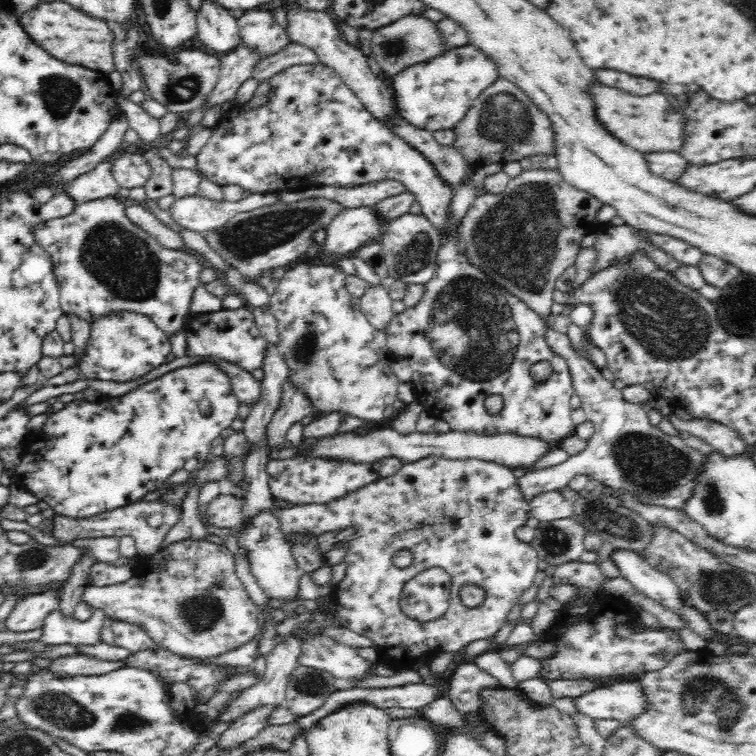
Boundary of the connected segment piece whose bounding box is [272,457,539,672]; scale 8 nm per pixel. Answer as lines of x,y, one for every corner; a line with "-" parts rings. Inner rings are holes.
429,457
424,458
418,462
405,463
405,465
398,470
396,474
392,476
380,479
376,482
371,482
366,486
362,486
354,492
345,494
343,497
335,498
333,501
325,502
324,504
301,504
292,505
288,508
272,508
272,512
277,516
281,523
281,532
284,533
284,538
290,535
310,533
310,535
319,536
326,532
340,532
346,528
356,527
355,538
347,542
347,547
343,548
342,560
347,564
347,571
345,577
339,583
334,586
334,590
331,592
330,599
332,604
336,608
338,616
340,616
341,626
349,628
352,632
360,634
360,636
366,636
375,643
375,647
381,654
379,656
378,664
388,665
394,670
394,672
402,670
407,666
416,664
417,662
424,662
426,659
434,658
438,656
440,652
450,652
451,654
463,653
466,648
469,647
471,642
476,640
492,640
496,636
496,632
507,623
509,612
512,607
518,603
518,598
524,594
524,590
532,586
534,582
534,576
538,572
538,561
539,556
536,552
535,547
531,544
527,544
520,541
515,537
515,530
519,527
526,526
528,518
530,518
530,505
523,497
520,492
518,478
514,476
510,467
504,465
498,465
494,462
484,462
477,460
476,458
466,458
464,460
455,460
442,457
-
398,550
410,550
414,554
414,561
406,569
398,568
392,563
392,556
398,552
-
428,567
442,567
448,574
452,581
451,584
451,600
450,606
446,613
442,617
437,618
430,622
417,621
416,619
410,618
408,615
403,613
400,606
400,599
403,594
404,585
411,581
419,572
428,570
-
466,585
478,585
485,592
485,597
480,606
476,608
468,608
460,604
459,591

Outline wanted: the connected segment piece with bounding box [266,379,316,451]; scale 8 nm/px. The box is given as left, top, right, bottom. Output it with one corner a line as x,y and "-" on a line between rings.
286,379
279,408
275,411
266,432
269,451
289,446
285,436
288,429
296,422
308,421
315,415
316,409
307,395
297,386
293,386
290,379

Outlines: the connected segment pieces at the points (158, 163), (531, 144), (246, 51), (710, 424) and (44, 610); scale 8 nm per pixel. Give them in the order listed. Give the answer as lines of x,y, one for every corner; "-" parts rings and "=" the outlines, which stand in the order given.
160,139
160,142
156,143
156,148
151,147
149,151
143,153
144,158
147,159
151,166
152,176
146,185
144,185
146,198
150,200
158,200
163,196
173,194
173,179
172,179
172,168
166,163
166,159
163,159
158,154
158,146
165,143
165,139
=
498,77
498,80
483,90
482,94
474,100
464,118
456,123
453,128
455,139
451,144
457,151
460,151
462,158
469,167
480,167
492,162
521,161
523,158
532,155
554,155
555,156
555,131
549,116
536,106
535,102
515,83
=
241,44
234,51
219,55
219,59
220,74
204,110
234,99
240,84
252,77
252,70
261,58
258,51
=
673,412
667,417
678,432
688,432
691,438
696,436
702,439
720,455
731,458
742,455
748,450
746,443
738,437
736,431
718,422
705,419
680,420
=
60,591
36,593
20,599
4,620
6,628
14,632
30,632
41,628
44,618
52,610
58,610
58,602

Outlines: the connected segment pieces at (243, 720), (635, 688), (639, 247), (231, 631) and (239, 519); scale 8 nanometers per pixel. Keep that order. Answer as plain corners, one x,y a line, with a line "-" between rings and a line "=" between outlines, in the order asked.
262,705
249,710
232,722
228,729
220,735
216,745
221,750
231,749
254,738
266,726
272,710
274,707
270,705
=
618,681
576,697
574,705
580,713
592,718
614,718
625,722
638,718
648,701
639,681
=
626,223
608,227
605,232
597,236
593,246
597,250
597,257
591,268
592,273
616,263
629,261
636,251
646,253
656,266
671,273
682,265
676,258
656,247
652,241
644,239
638,233
638,229
=
188,539
168,545
168,560
150,574
129,578
110,586
86,586
82,600
91,608
102,609
116,621
142,627
159,646
182,658
209,659
240,648
258,634
258,612
234,568
234,555
223,545
207,540
=
220,495
208,503
206,520
218,528
235,528
243,524
242,498

